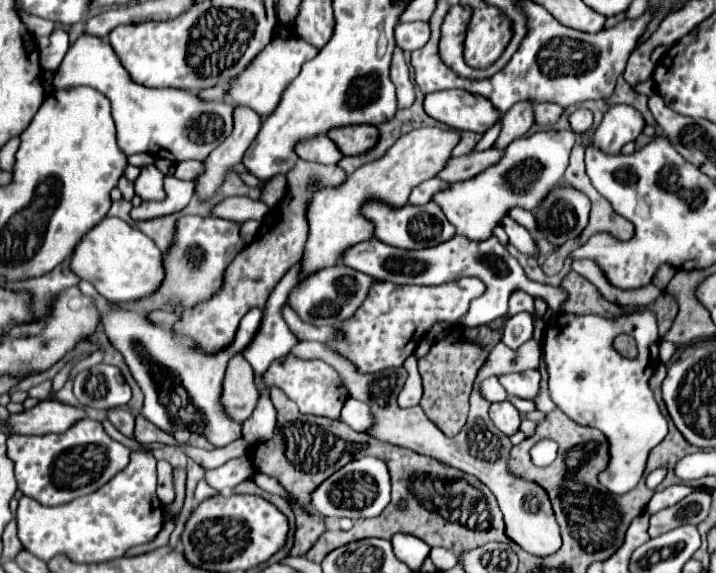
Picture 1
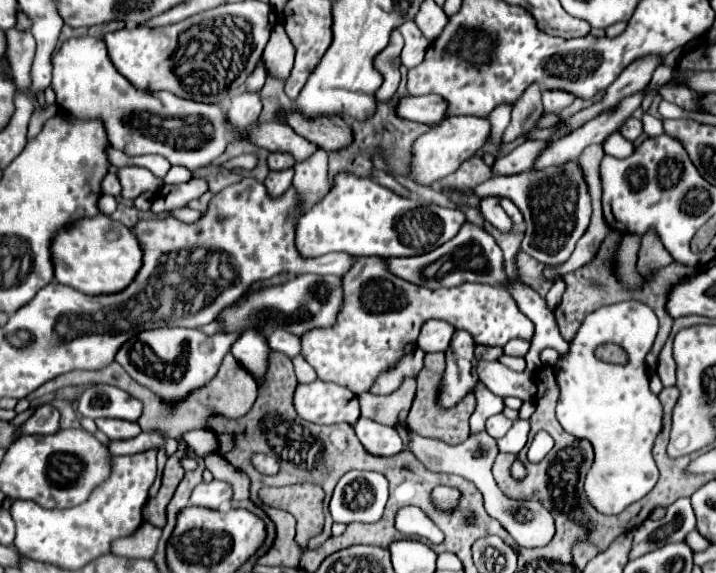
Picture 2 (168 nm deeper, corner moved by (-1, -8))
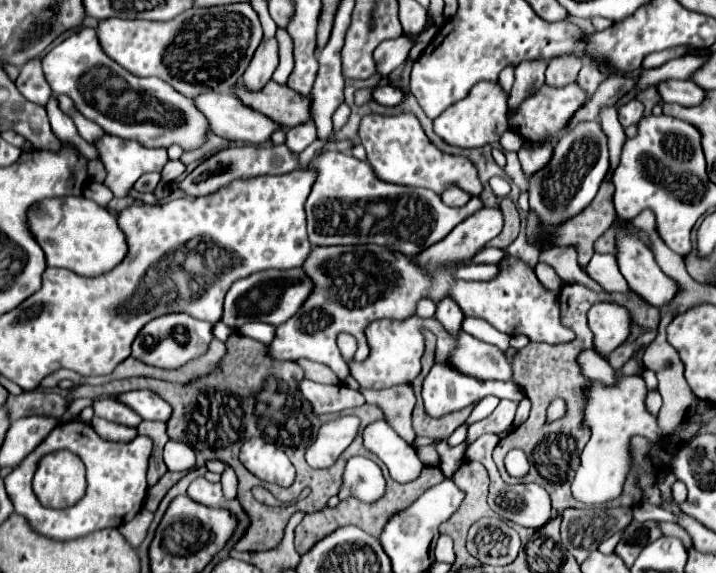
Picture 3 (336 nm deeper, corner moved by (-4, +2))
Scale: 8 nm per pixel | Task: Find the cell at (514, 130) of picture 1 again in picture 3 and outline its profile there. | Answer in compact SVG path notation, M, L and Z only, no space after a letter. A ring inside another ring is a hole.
M535 59L535 61L521 61L515 69L515 83L509 95L509 109L515 109L519 101L535 93L543 83L545 83L545 69L547 61L545 59Z

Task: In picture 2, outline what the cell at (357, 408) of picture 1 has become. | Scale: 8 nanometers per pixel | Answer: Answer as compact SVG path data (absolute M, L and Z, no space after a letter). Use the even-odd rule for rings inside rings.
M360 417L354 423L354 431L356 431L356 437L360 439L360 443L366 447L366 451L372 455L394 455L404 449L398 431L390 425L382 425L374 419Z

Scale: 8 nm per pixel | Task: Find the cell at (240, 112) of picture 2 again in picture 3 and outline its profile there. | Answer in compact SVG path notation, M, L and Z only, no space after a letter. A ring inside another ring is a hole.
M275 37L273 39L263 39L261 45L257 47L245 75L243 75L243 85L251 91L259 91L265 87L265 83L271 79L273 71L279 65L279 47Z

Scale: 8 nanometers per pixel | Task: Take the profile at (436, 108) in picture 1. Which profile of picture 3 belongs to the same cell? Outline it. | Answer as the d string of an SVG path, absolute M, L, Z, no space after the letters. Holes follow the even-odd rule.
M377 85L377 87L373 87L373 93L371 95L373 95L373 99L377 103L389 105L389 107L397 105L399 101L403 101L403 93L399 93L399 89L395 89L391 85Z

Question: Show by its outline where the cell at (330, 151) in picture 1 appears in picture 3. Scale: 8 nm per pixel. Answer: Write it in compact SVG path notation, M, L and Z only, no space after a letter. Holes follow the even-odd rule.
M203 93L193 99L195 107L209 121L209 131L229 141L241 143L265 143L279 125L261 113L245 107L235 95Z

